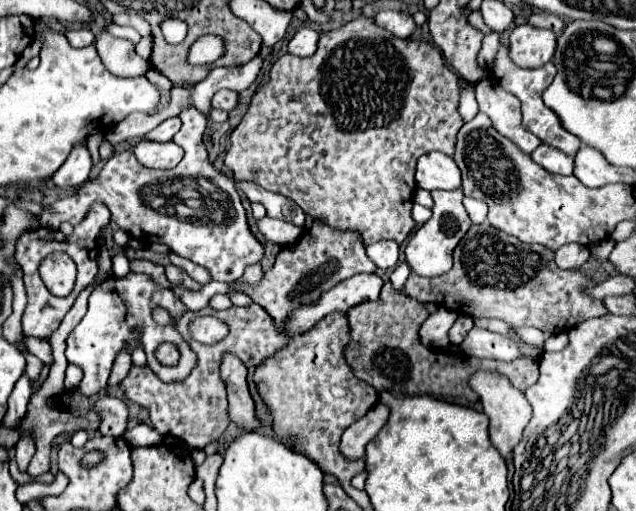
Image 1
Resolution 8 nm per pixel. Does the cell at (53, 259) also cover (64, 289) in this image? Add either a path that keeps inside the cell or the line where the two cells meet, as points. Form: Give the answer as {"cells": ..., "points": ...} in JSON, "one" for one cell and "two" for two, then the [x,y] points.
{"cells":"one","points":[[67,287]]}

